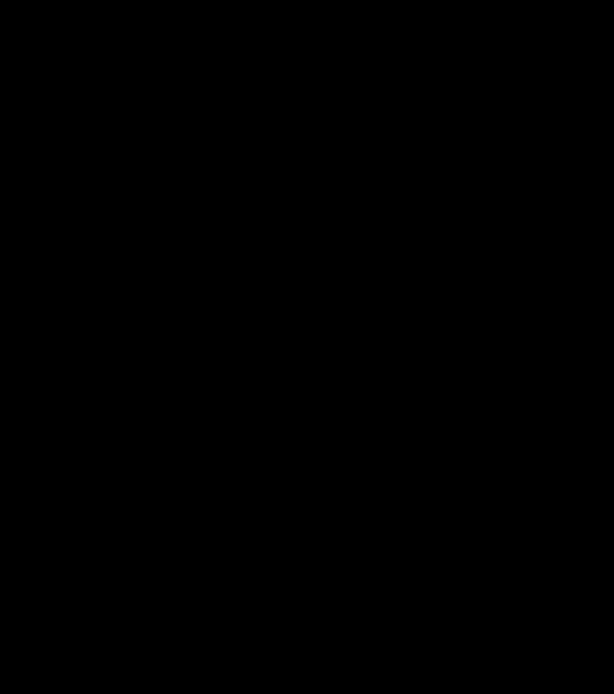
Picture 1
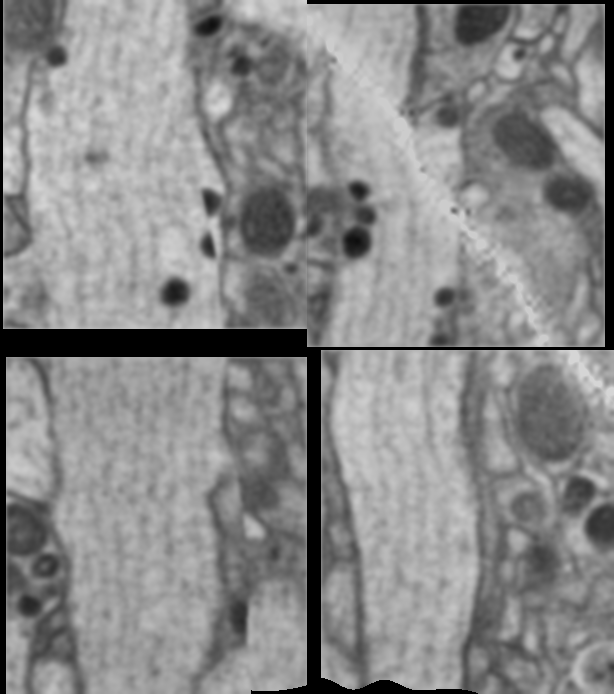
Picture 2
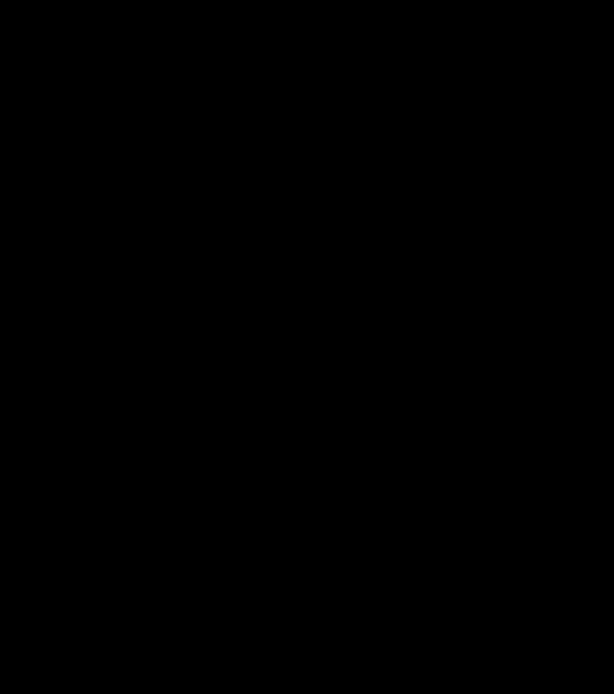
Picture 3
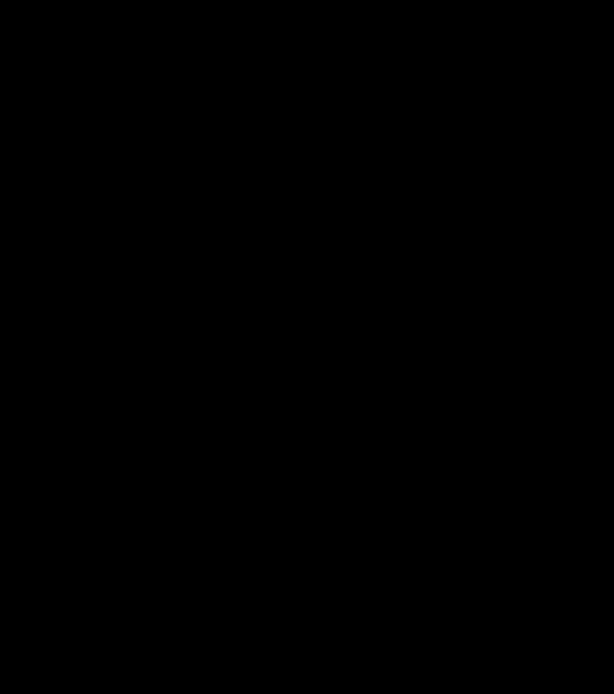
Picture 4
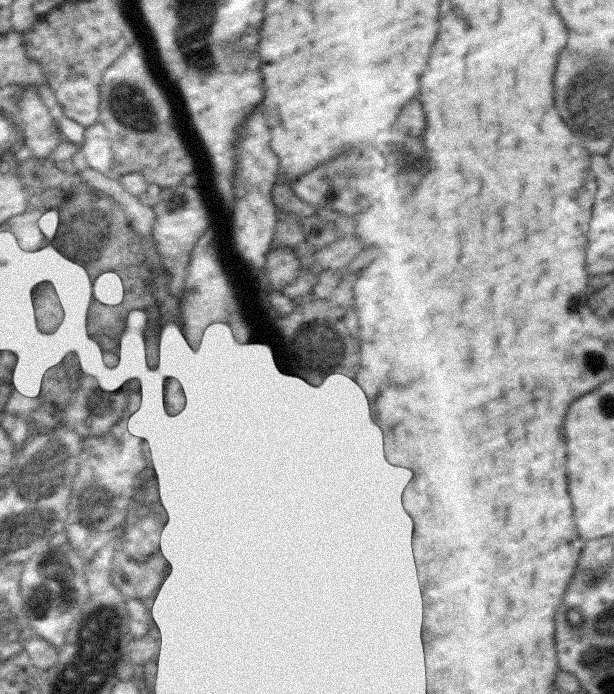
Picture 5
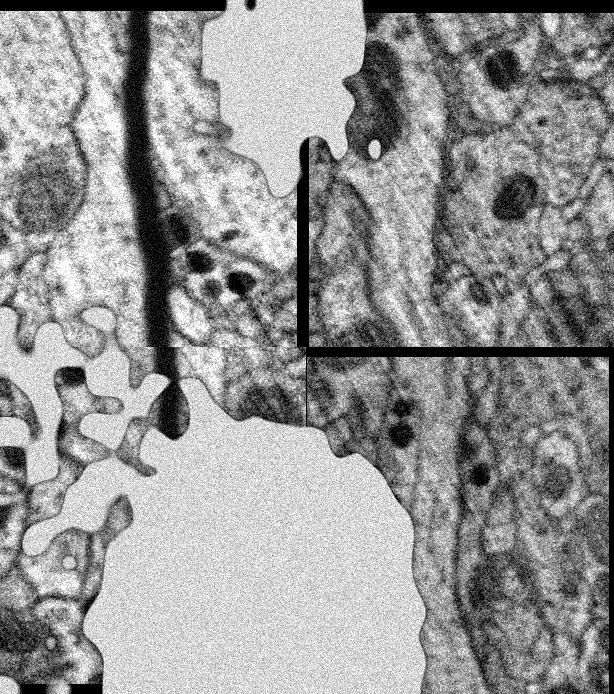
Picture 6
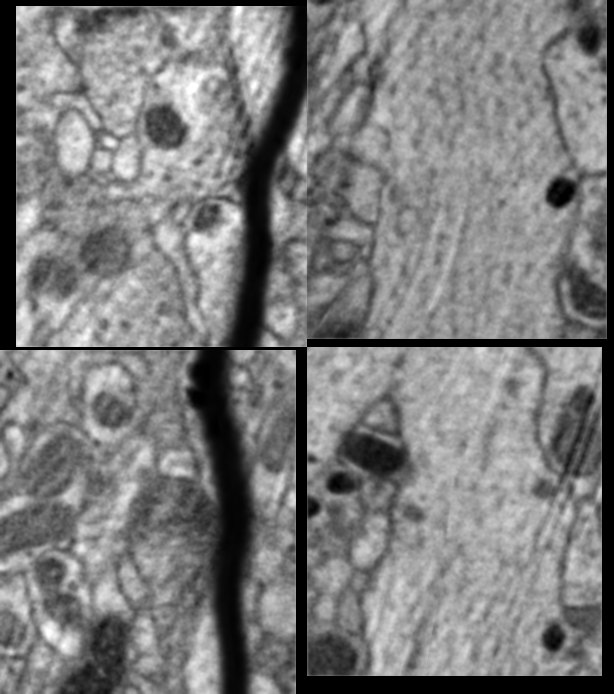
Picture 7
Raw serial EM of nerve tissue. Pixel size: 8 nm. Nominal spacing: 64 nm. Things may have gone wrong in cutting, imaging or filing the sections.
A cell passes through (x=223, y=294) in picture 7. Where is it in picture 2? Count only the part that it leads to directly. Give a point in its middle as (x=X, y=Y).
(x=438, y=133)

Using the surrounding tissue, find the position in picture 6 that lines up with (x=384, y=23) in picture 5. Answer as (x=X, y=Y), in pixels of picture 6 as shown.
(x=192, y=98)

